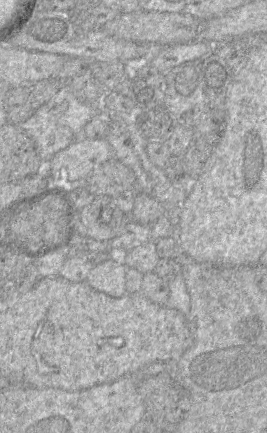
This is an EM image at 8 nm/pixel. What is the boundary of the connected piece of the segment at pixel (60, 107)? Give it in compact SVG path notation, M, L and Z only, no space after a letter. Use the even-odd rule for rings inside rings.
M65 83L47 103L19 126L33 139L46 165L56 153L68 147L75 139L87 139L84 137L84 127L101 109L103 109L102 106L81 101L72 92L69 84Z

